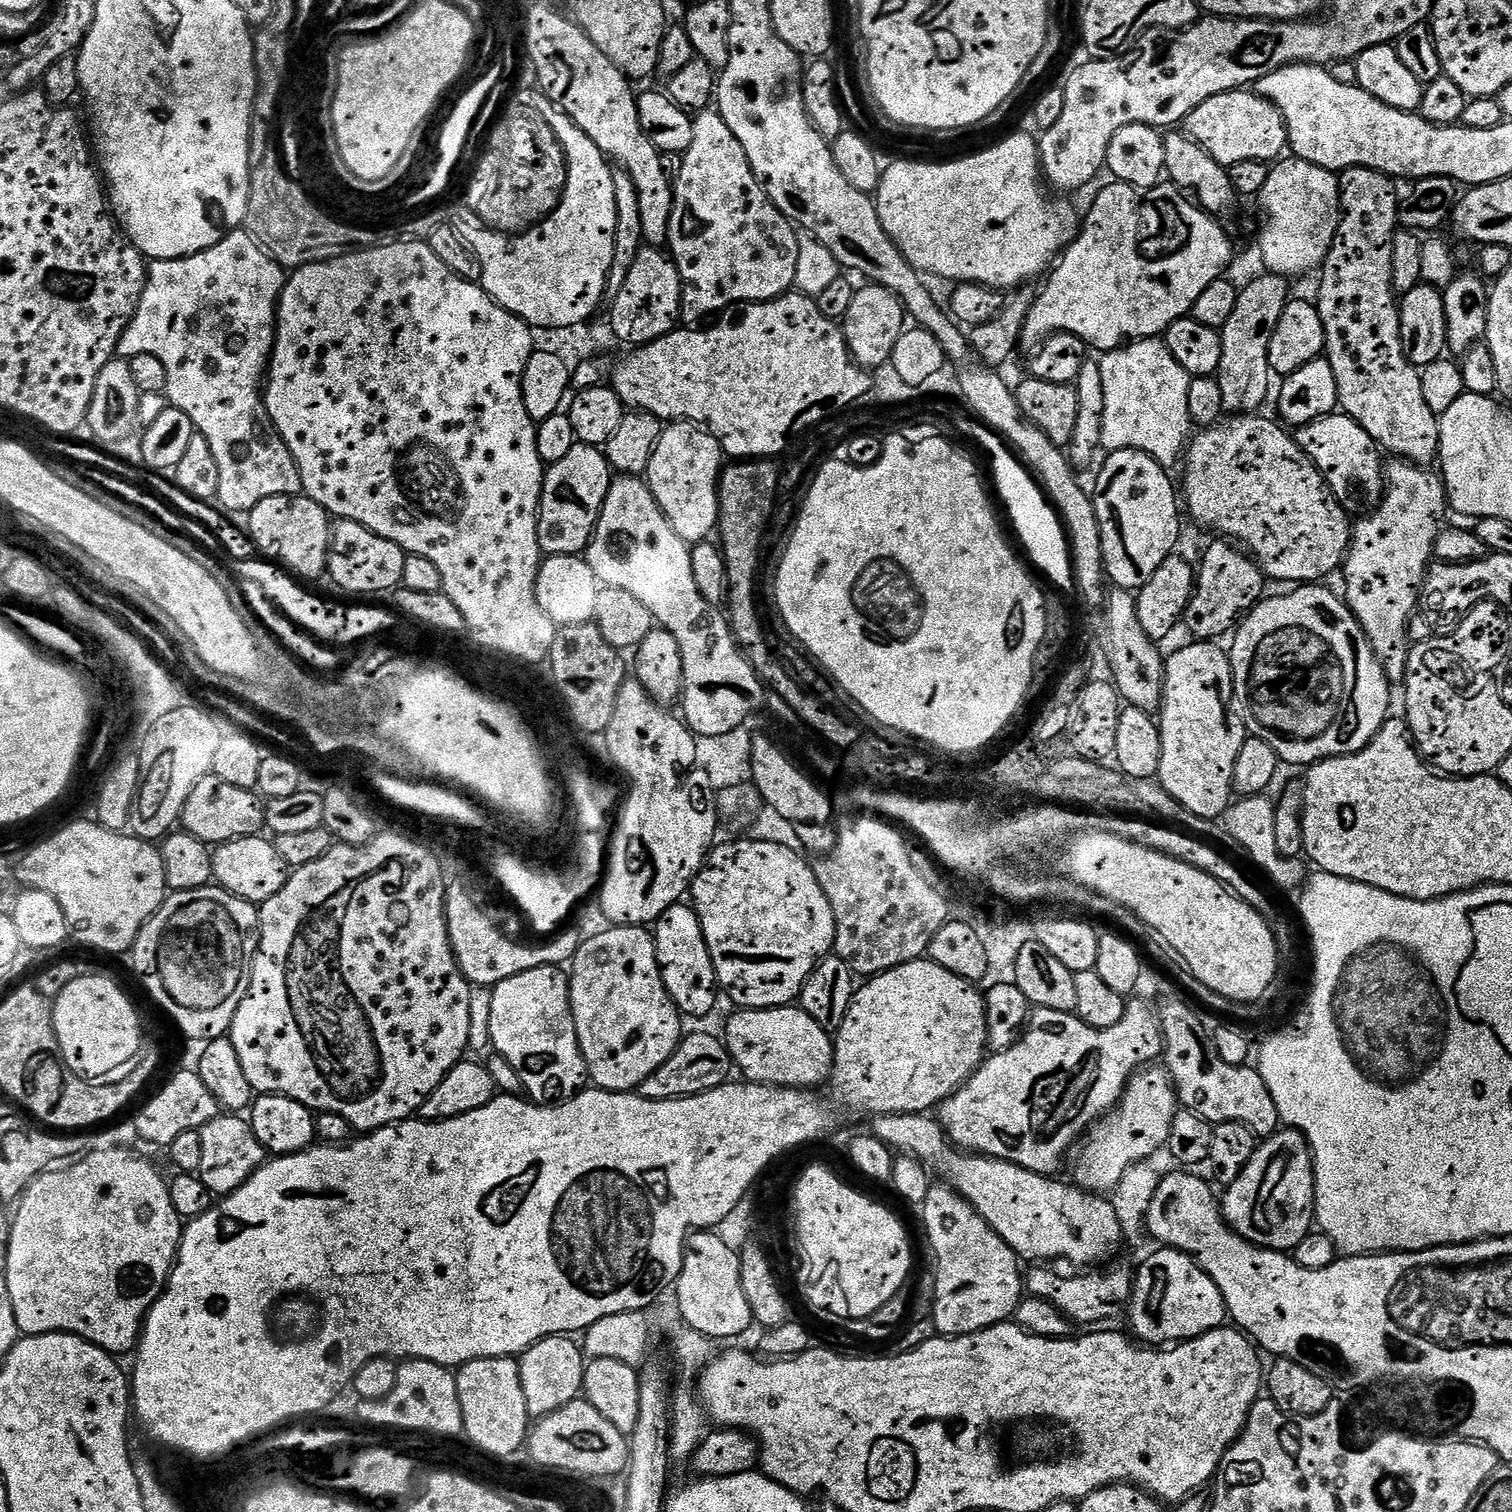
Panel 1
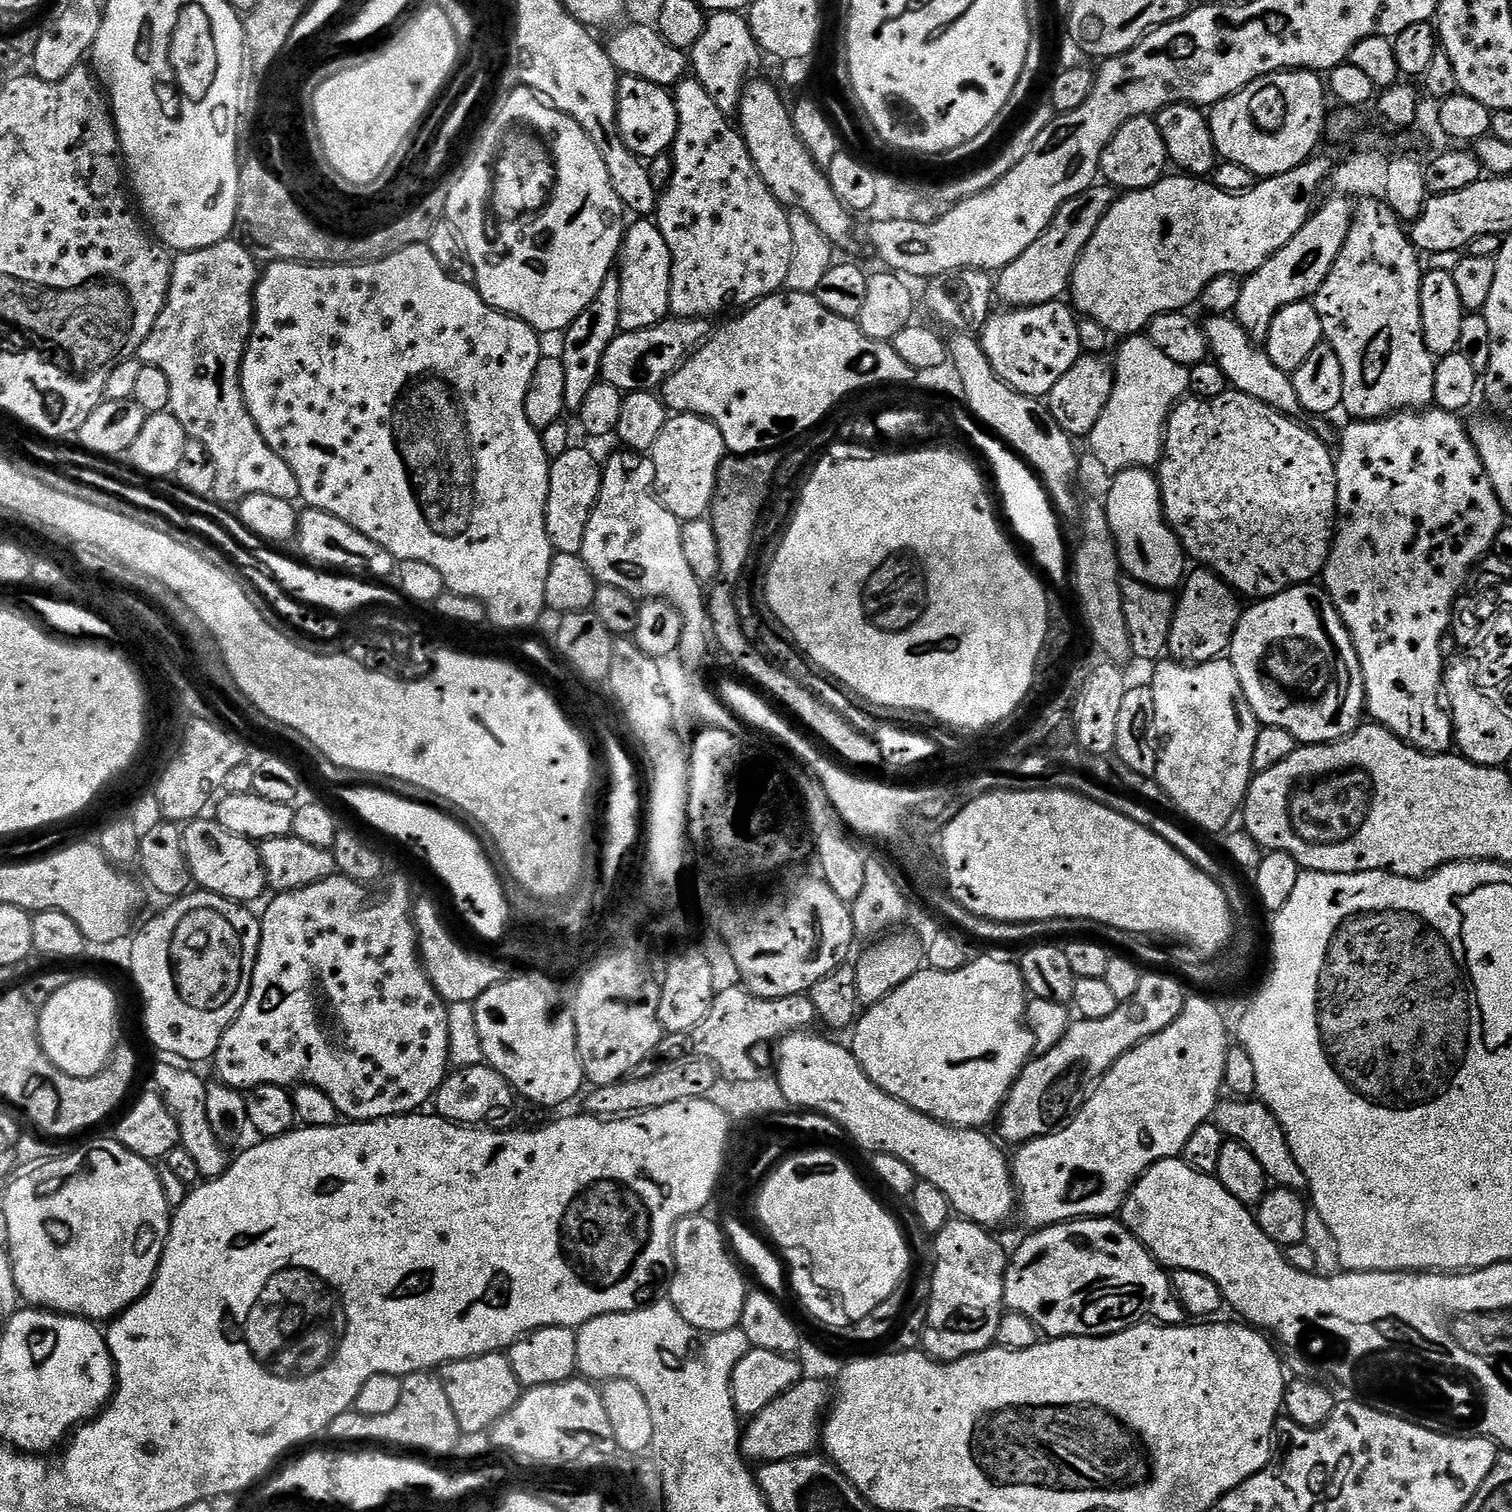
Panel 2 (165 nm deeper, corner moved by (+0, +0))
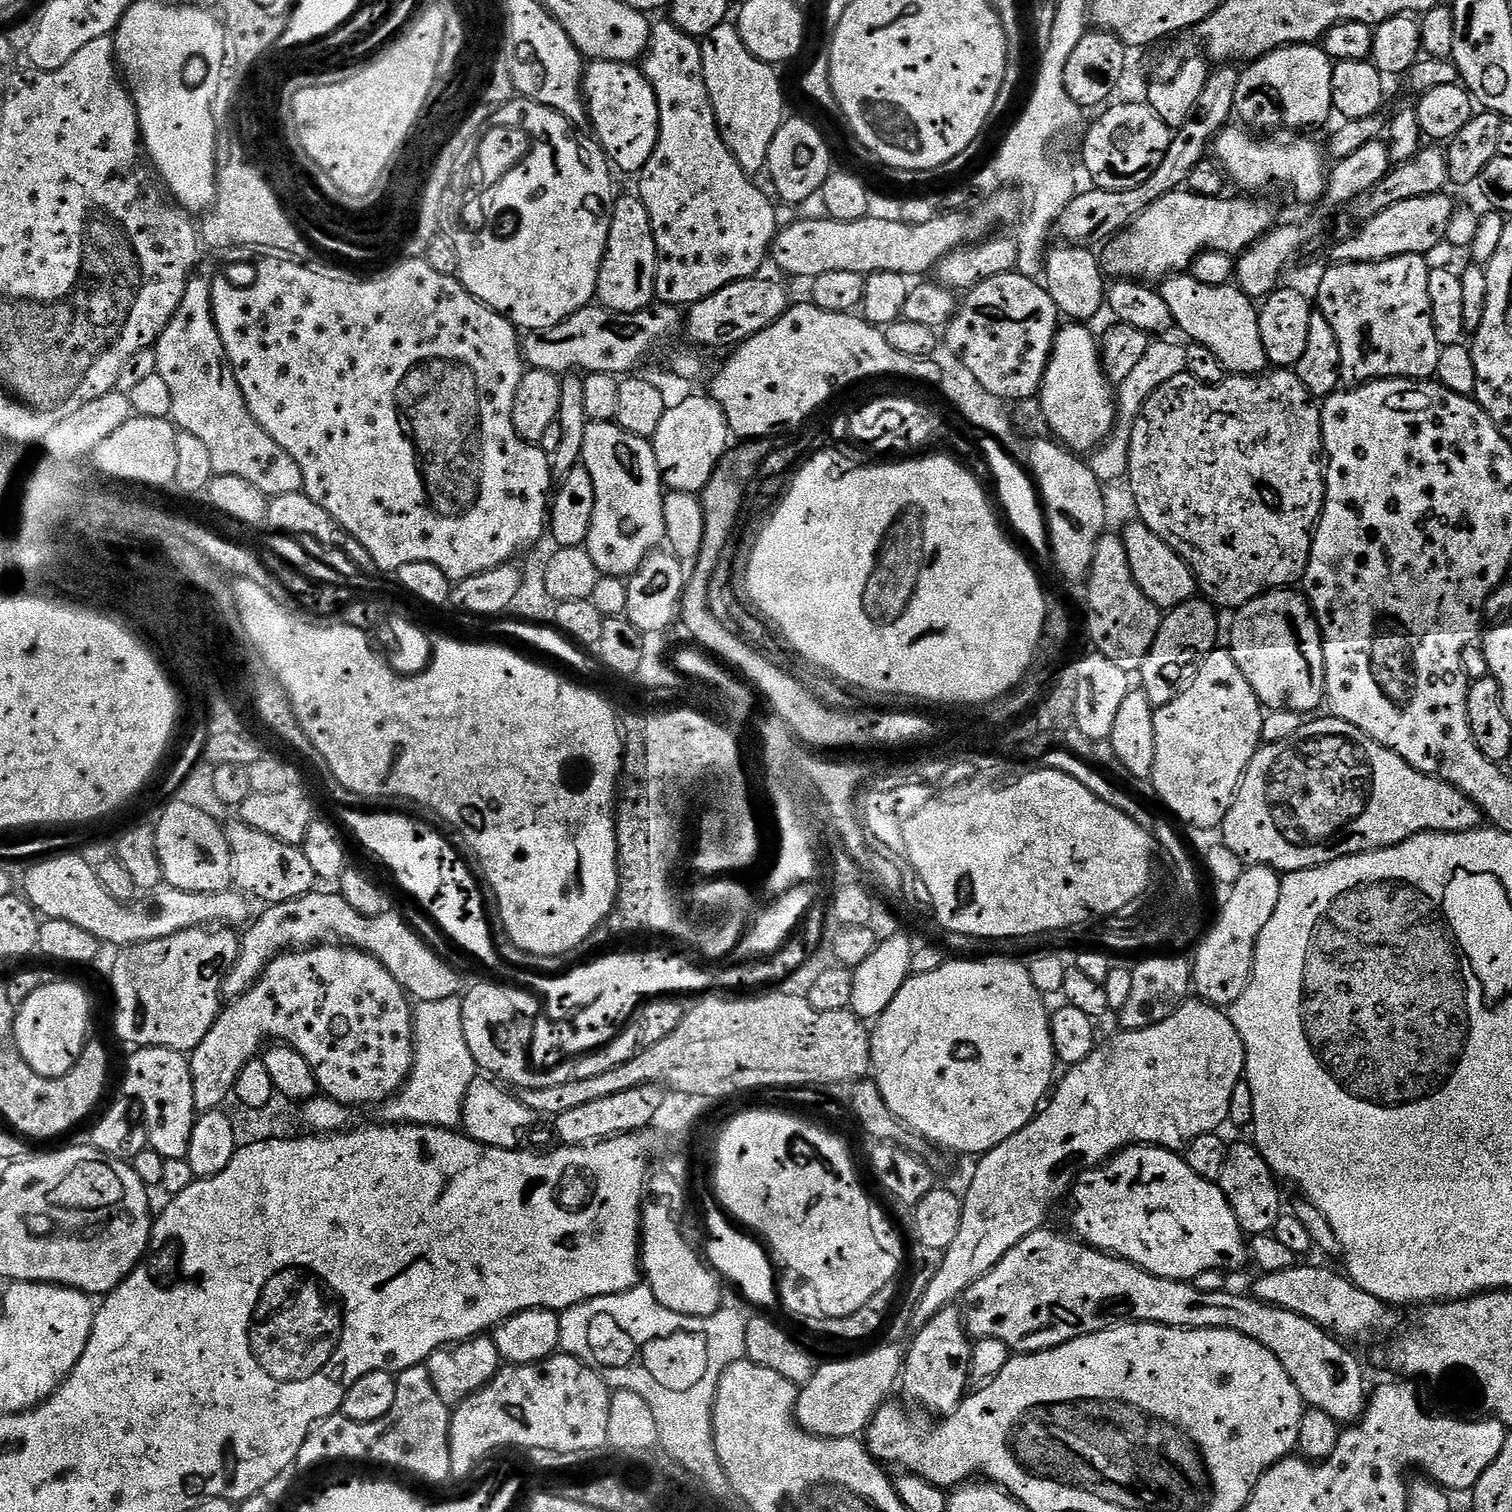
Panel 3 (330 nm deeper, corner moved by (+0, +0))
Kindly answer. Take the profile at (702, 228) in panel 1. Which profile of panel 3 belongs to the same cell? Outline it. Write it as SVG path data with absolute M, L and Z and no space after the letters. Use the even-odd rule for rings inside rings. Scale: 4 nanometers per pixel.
M664 18L651 25L648 50L642 60L644 77L656 95L660 129L654 154L650 162L638 173L640 201L650 214L652 237L656 243L656 295L662 304L691 306L702 298L730 286L730 282L745 280L757 275L769 259L772 241L778 231L776 204L773 197L755 184L753 177L738 166L734 154L722 142L722 134L716 125L714 106L706 90L706 78L702 70L701 41L674 26Z

